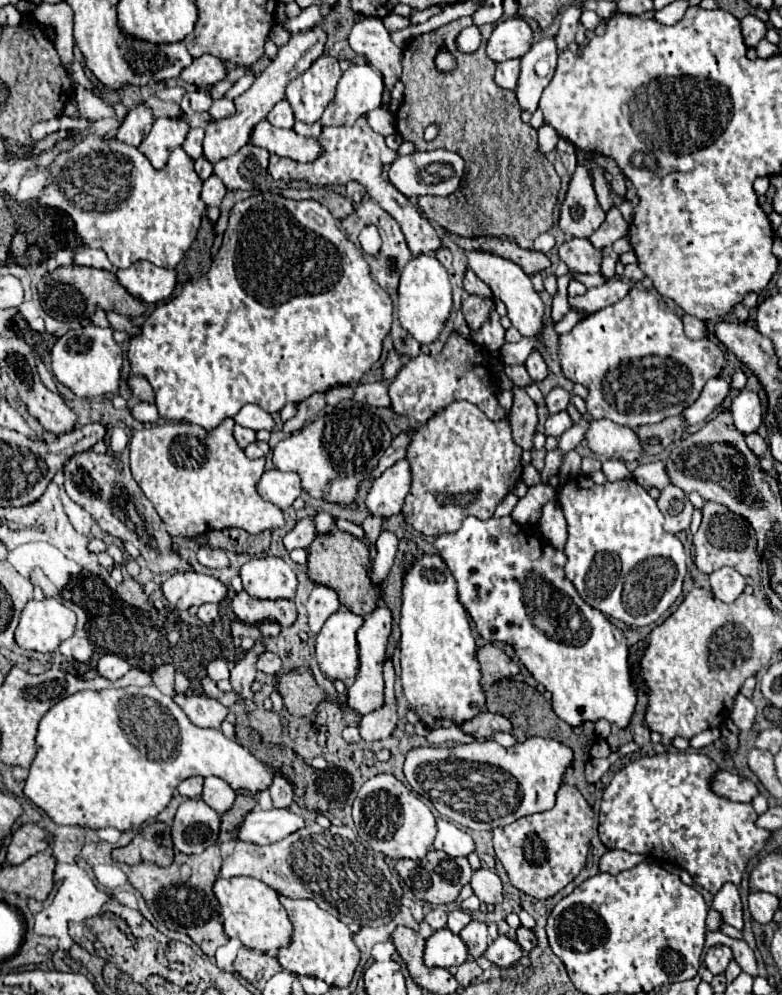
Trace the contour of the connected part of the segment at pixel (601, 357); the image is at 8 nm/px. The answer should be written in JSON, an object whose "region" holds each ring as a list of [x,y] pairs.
{"region":[[[632,288],[620,302],[588,314],[568,334],[560,336],[562,370],[566,378],[588,388],[588,412],[582,416],[580,424],[574,424],[558,438],[558,450],[548,452],[542,482],[548,482],[548,478],[558,472],[564,452],[574,450],[580,440],[584,440],[590,418],[610,418],[620,426],[636,430],[642,424],[678,416],[700,396],[706,384],[704,370],[710,370],[710,378],[716,378],[722,372],[724,362],[718,344],[708,338],[690,340],[682,330],[682,320],[676,314],[662,310],[658,298],[646,288]]]}

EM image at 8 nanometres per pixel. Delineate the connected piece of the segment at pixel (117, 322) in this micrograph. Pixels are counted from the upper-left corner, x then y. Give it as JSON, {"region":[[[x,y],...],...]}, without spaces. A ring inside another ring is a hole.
{"region":[[[108,312],[108,320],[110,320],[110,326],[114,330],[120,330],[120,332],[126,332],[128,336],[136,336],[140,334],[140,328],[132,324],[132,320],[128,316],[122,316],[122,314],[116,314],[116,312]]]}

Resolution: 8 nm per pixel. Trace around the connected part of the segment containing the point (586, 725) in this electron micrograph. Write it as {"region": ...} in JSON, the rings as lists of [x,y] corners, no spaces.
{"region":[[[510,678],[498,680],[496,684],[492,684],[486,690],[486,708],[488,708],[488,712],[502,714],[502,716],[510,718],[510,722],[514,726],[512,728],[512,734],[514,734],[514,738],[518,742],[524,742],[528,736],[542,736],[542,738],[558,740],[558,742],[566,744],[568,748],[572,748],[574,760],[572,760],[572,766],[564,774],[564,782],[566,784],[572,784],[572,786],[578,786],[578,790],[584,794],[584,798],[590,804],[594,804],[594,786],[590,786],[586,782],[586,778],[584,778],[584,766],[590,760],[590,748],[596,742],[596,732],[594,732],[594,724],[592,722],[582,722],[580,726],[566,724],[562,718],[558,718],[554,714],[550,702],[536,688],[532,688],[532,686],[524,684],[524,682],[510,680]]]}

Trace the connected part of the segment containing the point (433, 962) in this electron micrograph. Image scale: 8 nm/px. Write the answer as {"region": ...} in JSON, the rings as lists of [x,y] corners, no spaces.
{"region":[[[448,928],[436,930],[424,946],[424,964],[430,968],[450,968],[466,962],[468,950],[460,936],[452,934]]]}

